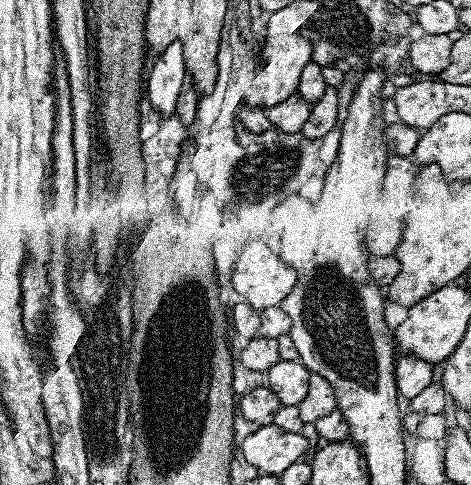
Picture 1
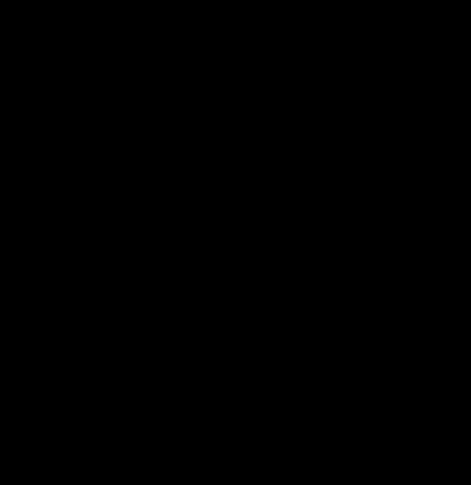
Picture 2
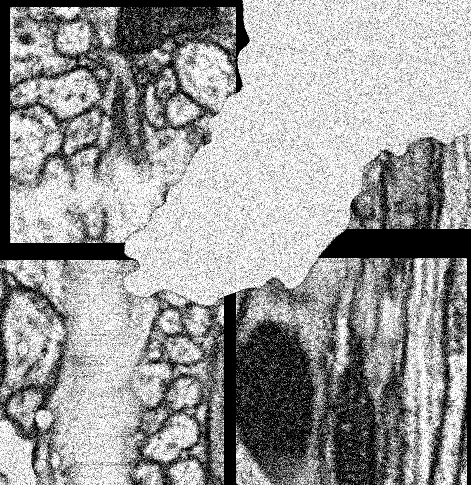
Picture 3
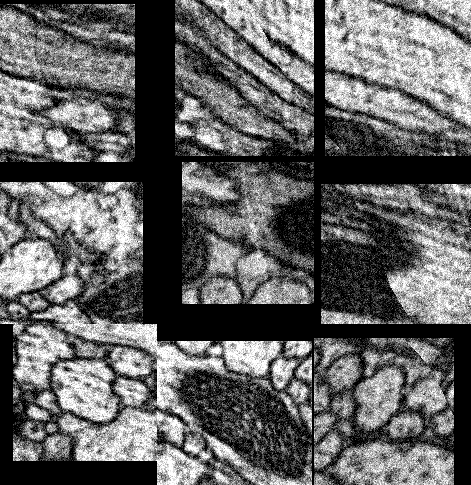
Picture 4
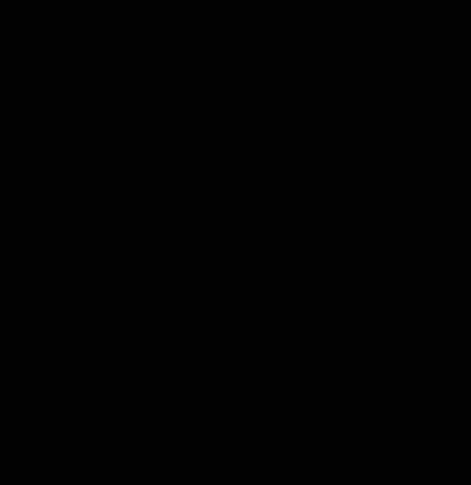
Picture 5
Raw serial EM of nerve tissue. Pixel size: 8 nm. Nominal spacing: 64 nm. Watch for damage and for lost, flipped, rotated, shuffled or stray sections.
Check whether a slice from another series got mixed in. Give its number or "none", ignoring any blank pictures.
none

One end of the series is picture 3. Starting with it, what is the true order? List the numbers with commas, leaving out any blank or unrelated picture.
3, 1, 4

